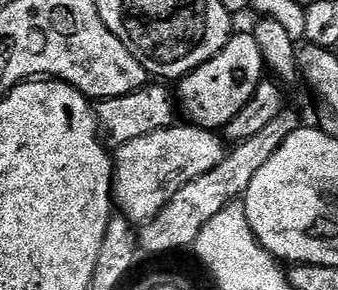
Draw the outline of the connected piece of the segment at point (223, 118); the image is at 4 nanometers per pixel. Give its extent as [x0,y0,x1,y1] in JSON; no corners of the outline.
[178,33,266,131]

